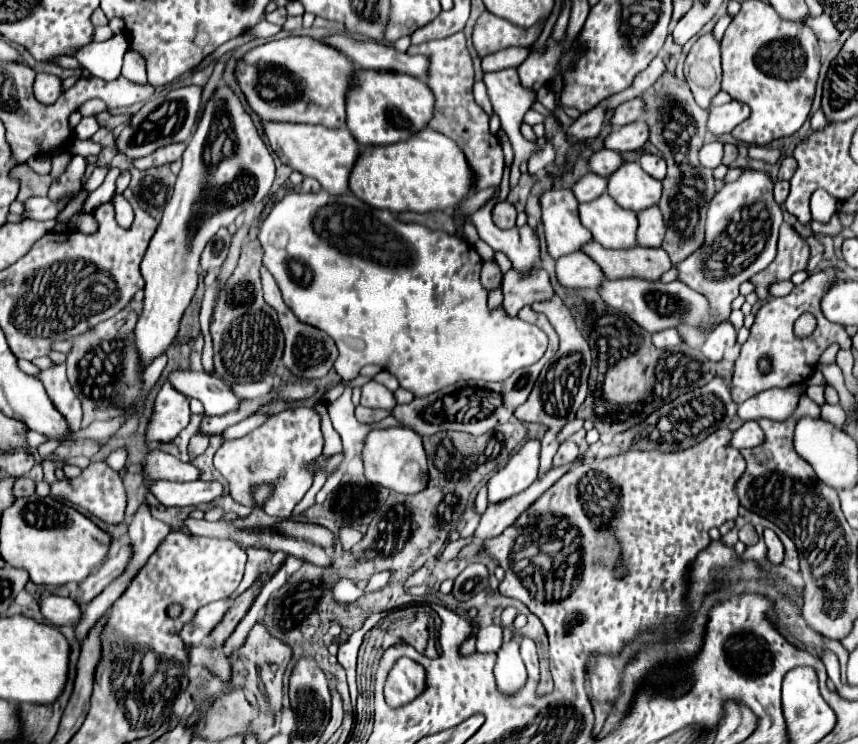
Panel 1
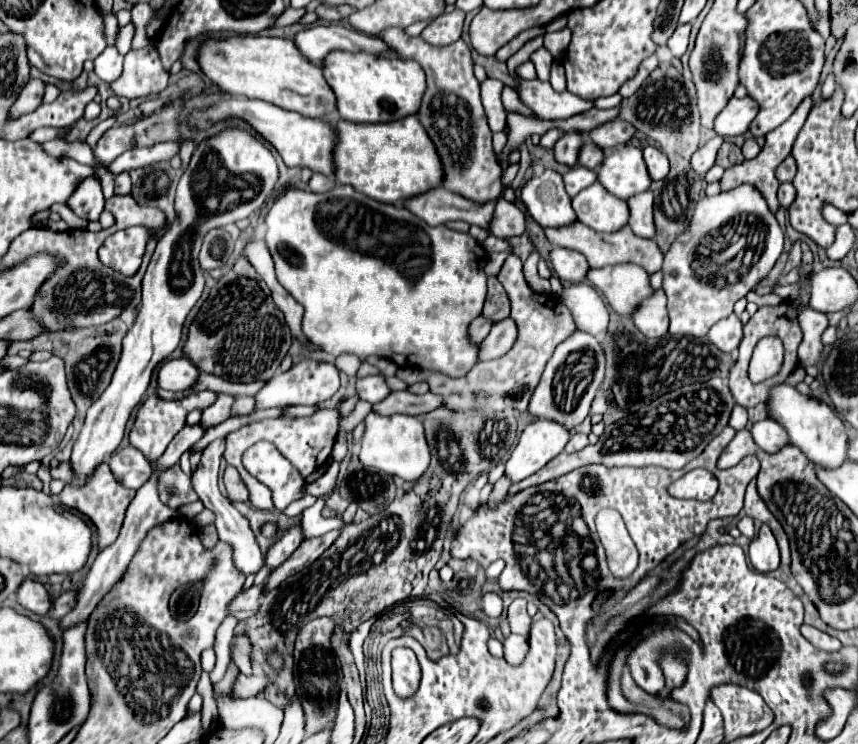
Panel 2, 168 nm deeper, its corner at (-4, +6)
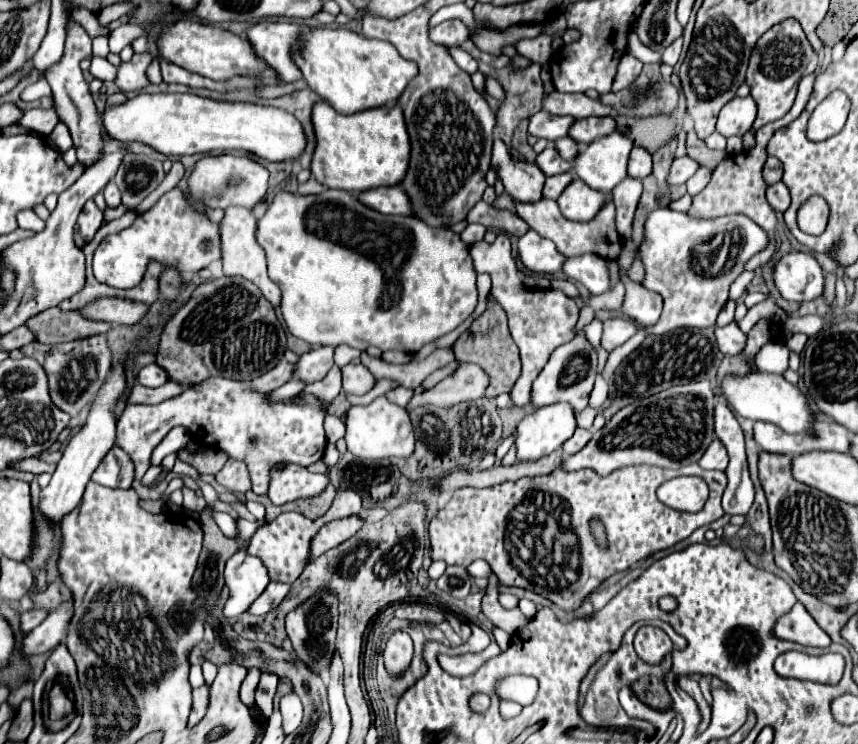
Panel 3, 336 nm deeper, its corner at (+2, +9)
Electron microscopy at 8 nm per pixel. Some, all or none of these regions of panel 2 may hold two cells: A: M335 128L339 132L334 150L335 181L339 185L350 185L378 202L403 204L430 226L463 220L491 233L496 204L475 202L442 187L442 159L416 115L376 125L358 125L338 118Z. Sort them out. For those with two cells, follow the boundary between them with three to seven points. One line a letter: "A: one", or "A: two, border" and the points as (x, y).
A: two, border (441, 187), (426, 190), (402, 203)

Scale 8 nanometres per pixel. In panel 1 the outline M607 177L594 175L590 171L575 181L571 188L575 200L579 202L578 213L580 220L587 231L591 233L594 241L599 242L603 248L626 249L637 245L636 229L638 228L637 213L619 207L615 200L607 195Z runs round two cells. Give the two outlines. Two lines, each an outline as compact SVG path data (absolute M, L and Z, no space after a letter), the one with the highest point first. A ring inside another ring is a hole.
M590 171L575 181L571 192L579 203L591 202L601 194L607 193L606 186L607 177L594 175L594 172Z
M607 193L591 202L579 203L580 220L603 248L626 249L637 245L637 213L619 207Z

